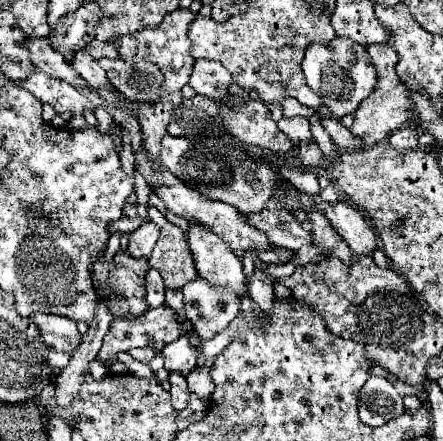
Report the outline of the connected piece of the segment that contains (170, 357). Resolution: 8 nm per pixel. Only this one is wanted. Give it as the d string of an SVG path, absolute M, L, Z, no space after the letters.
M186 334L180 336L176 342L164 346L162 354L166 358L164 366L170 372L180 372L180 374L188 376L196 368L196 360L198 360L196 342Z

